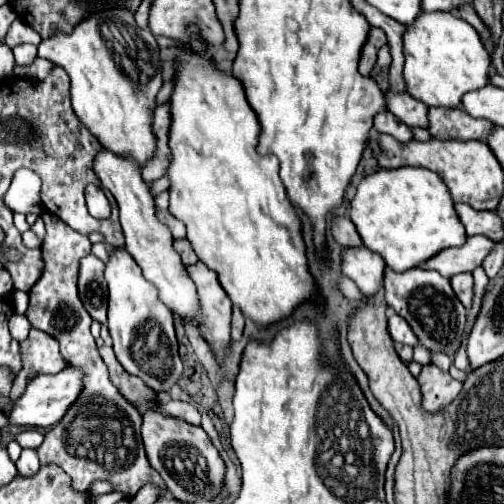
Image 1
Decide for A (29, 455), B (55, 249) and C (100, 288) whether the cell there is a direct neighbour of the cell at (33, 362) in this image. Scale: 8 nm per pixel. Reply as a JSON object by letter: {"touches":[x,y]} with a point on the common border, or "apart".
{"A":"apart","B":{"touches":[56,340]},"C":"apart"}

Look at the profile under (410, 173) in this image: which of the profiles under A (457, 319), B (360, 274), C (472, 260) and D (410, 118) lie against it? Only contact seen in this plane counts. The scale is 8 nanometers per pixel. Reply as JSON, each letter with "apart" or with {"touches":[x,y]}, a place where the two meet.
{"A":{"touches":[403,270]},"B":{"touches":[377,253]},"C":{"touches":[443,249]},"D":"apart"}

